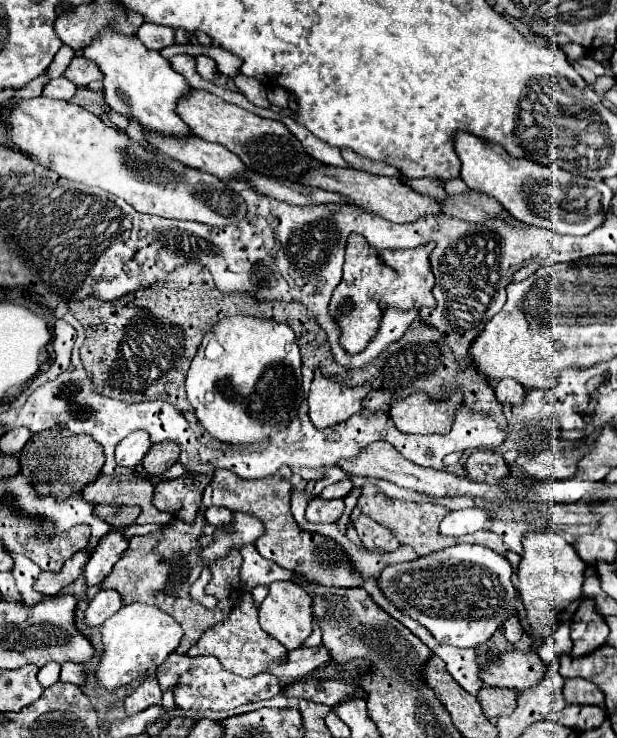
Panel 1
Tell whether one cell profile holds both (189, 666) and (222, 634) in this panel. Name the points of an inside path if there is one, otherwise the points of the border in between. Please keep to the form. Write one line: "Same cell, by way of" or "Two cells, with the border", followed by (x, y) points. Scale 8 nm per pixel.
Two cells, with the border (187, 654), (189, 657), (217, 657), (225, 669), (241, 677), (256, 677), (264, 672), (268, 672)

